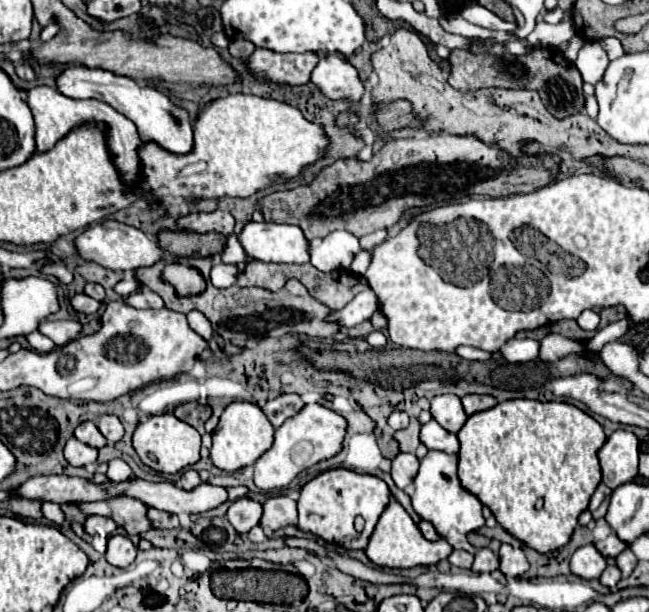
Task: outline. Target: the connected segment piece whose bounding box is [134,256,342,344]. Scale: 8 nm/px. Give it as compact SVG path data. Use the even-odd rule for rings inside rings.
M214 256L182 258L182 262L186 262L190 266L196 266L202 272L202 276L208 284L208 288L200 296L182 298L182 296L176 296L172 286L168 286L160 278L162 268L164 268L166 262L168 260L162 258L160 262L156 262L152 266L136 268L134 274L136 274L136 280L140 282L140 286L150 288L152 292L156 292L164 300L166 308L170 308L170 310L176 310L176 312L182 312L182 314L188 314L190 310L200 310L210 320L214 330L228 342L246 344L248 340L260 340L260 338L284 336L284 334L304 334L304 336L314 336L314 338L328 338L328 336L334 336L336 332L342 330L342 326L338 322L328 320L332 310L326 304L322 304L320 300L316 300L314 296L310 296L310 292L296 280L290 280L276 294L268 292L268 290L260 290L256 294L254 290L242 290L242 288L224 288L222 290L222 288L212 286L212 282L210 282L210 268L214 264ZM264 300L266 302L276 302L276 304L264 304Z

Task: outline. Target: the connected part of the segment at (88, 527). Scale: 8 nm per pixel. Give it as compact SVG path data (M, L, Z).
M88 516L84 522L84 530L92 536L98 534L102 538L108 538L116 530L116 522L110 518L104 518L104 516Z

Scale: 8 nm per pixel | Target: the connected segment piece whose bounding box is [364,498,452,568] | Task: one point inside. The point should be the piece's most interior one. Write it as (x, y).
(396, 542)

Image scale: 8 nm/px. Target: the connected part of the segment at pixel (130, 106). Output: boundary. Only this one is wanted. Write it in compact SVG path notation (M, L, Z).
M74 64L64 68L56 76L56 90L68 98L94 98L94 100L102 100L110 104L112 108L116 108L118 112L122 112L126 118L130 118L136 124L140 138L144 142L148 140L160 142L160 146L176 154L184 154L192 148L192 124L190 124L188 112L144 80L118 76L102 68L88 68L82 64Z

